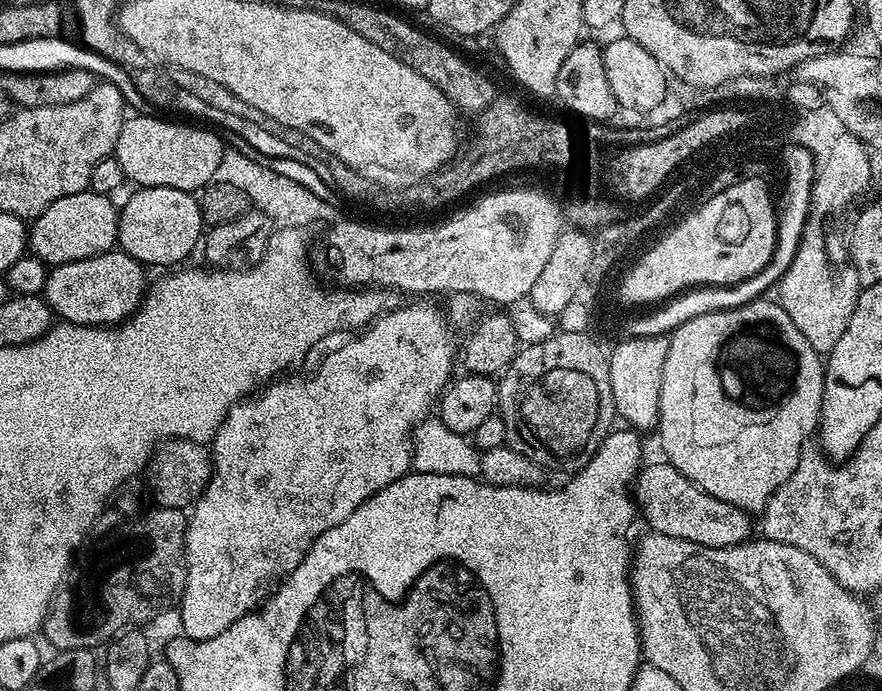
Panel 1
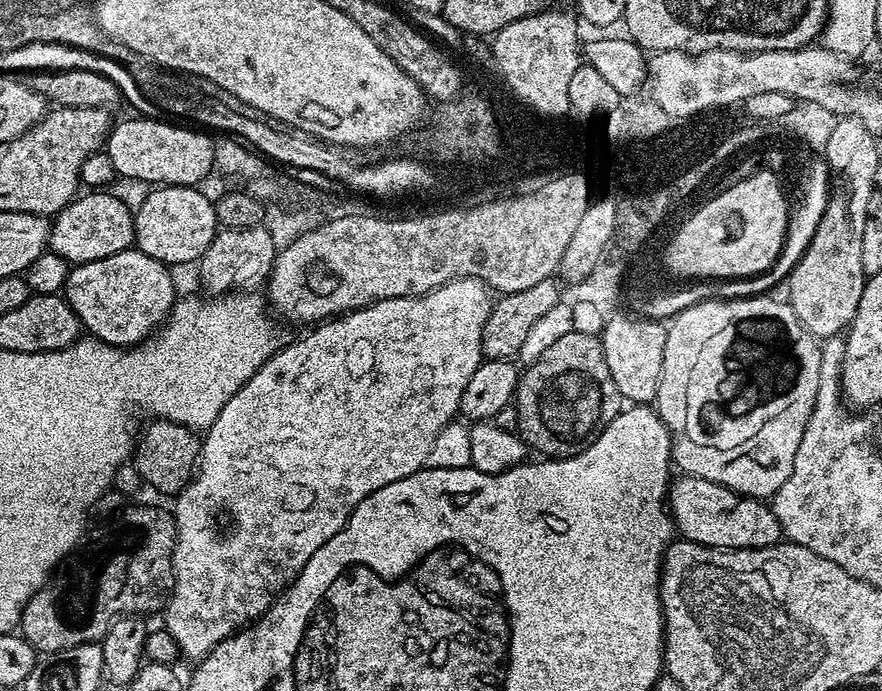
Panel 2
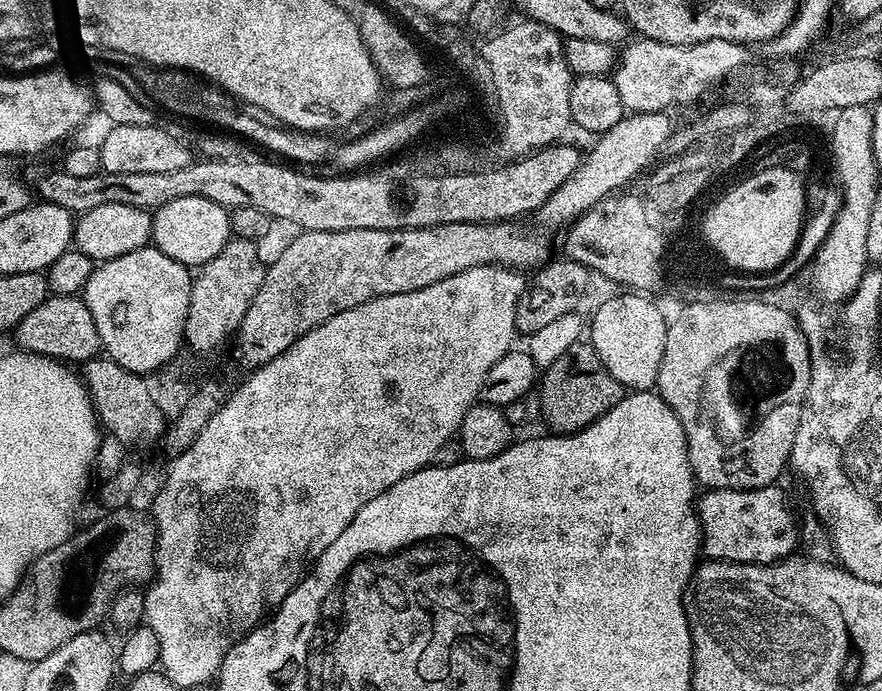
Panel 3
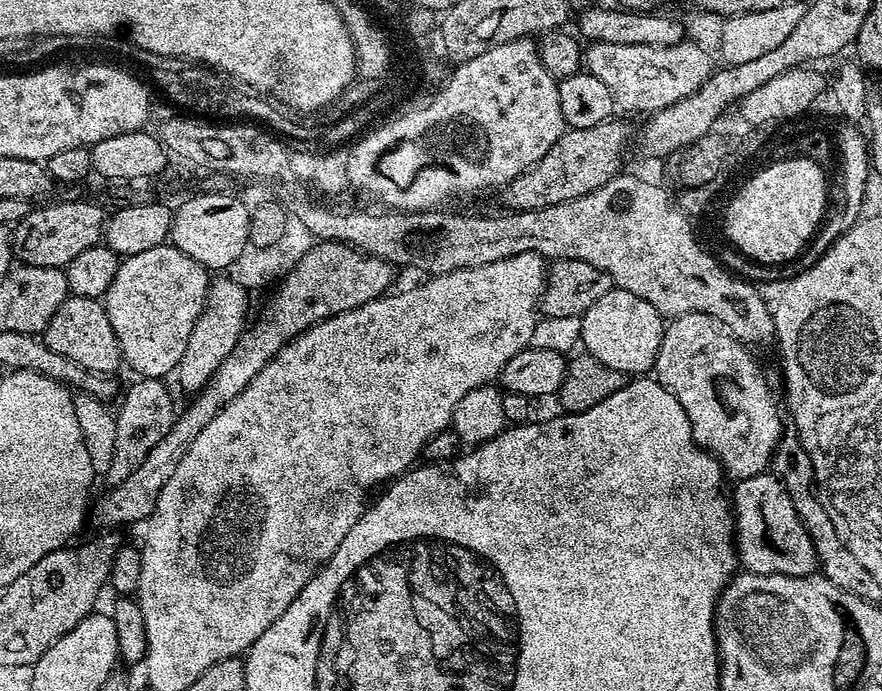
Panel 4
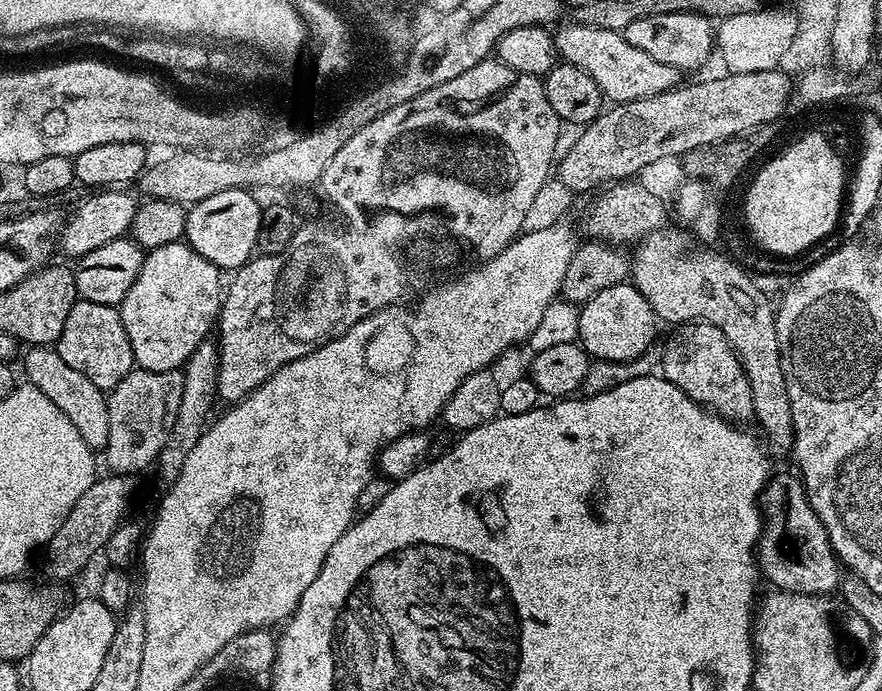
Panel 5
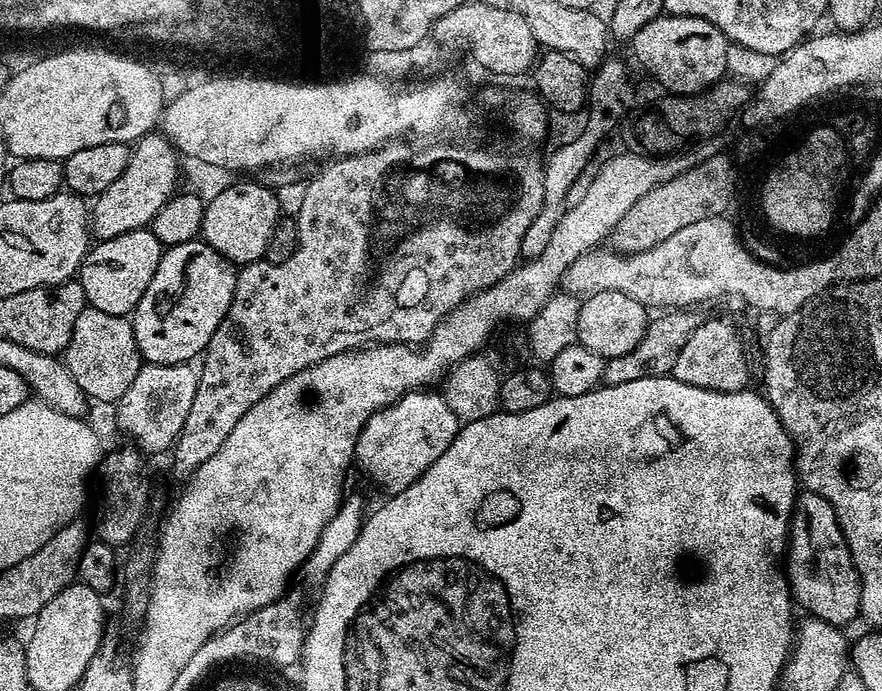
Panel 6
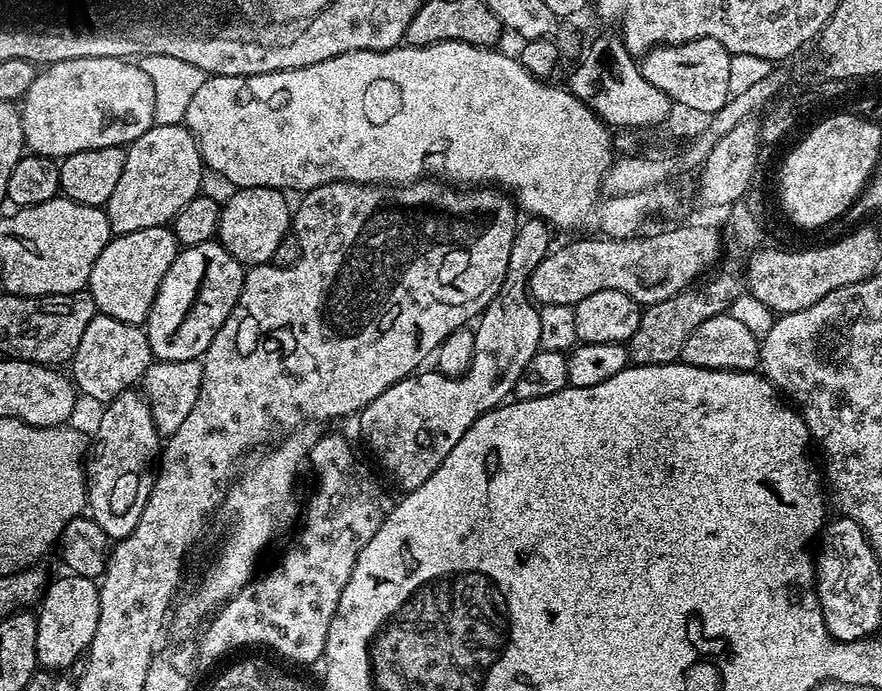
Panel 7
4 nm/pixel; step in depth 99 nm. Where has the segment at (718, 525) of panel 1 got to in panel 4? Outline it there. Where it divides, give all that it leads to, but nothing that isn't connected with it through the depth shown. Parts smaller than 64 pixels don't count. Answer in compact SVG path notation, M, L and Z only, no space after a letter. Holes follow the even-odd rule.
M765 470L757 476L735 481L736 489L730 492L730 507L734 517L734 551L739 567L756 576L782 574L783 576L810 576L817 571L816 552L813 550L810 536L802 526L786 486L771 471Z

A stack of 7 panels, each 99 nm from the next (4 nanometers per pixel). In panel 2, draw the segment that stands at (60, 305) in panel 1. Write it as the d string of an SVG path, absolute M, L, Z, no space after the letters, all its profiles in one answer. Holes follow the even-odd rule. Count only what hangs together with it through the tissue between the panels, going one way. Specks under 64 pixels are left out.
M133 246L118 254L110 254L110 258L98 258L94 262L77 264L69 267L68 277L62 289L62 295L74 310L81 325L88 328L93 337L107 344L131 346L147 340L167 321L168 312L178 299L176 284L172 281L169 265L161 260L142 254L139 248Z

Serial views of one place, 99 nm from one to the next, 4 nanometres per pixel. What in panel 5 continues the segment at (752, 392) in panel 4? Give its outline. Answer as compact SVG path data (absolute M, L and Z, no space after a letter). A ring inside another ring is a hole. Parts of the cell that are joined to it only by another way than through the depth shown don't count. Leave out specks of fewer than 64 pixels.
M693 322L675 329L676 332L664 344L664 357L658 360L658 368L665 380L669 380L674 386L678 386L694 402L714 412L718 416L733 422L744 422L744 419L753 415L752 395L750 394L750 382L746 378L744 368L740 365L740 359L736 351L728 345L728 340L712 324Z

